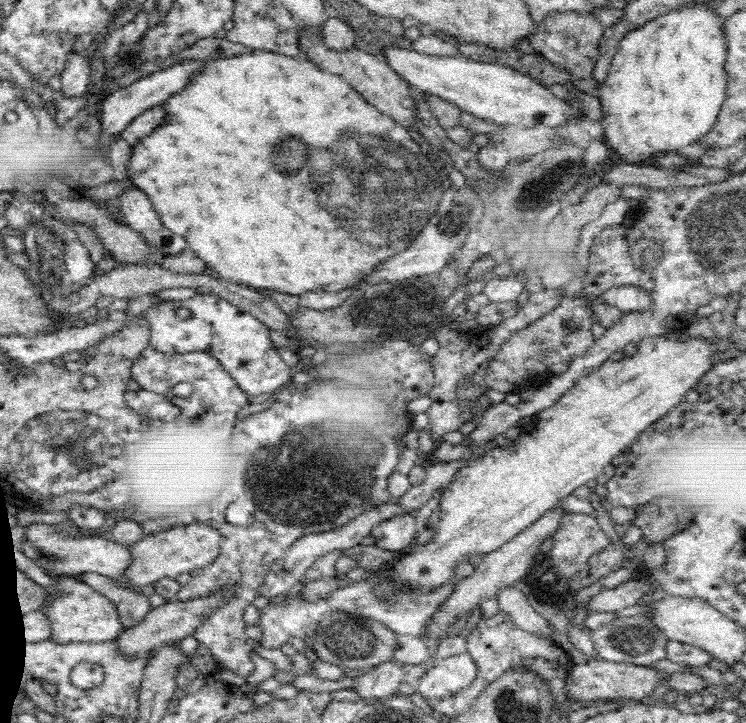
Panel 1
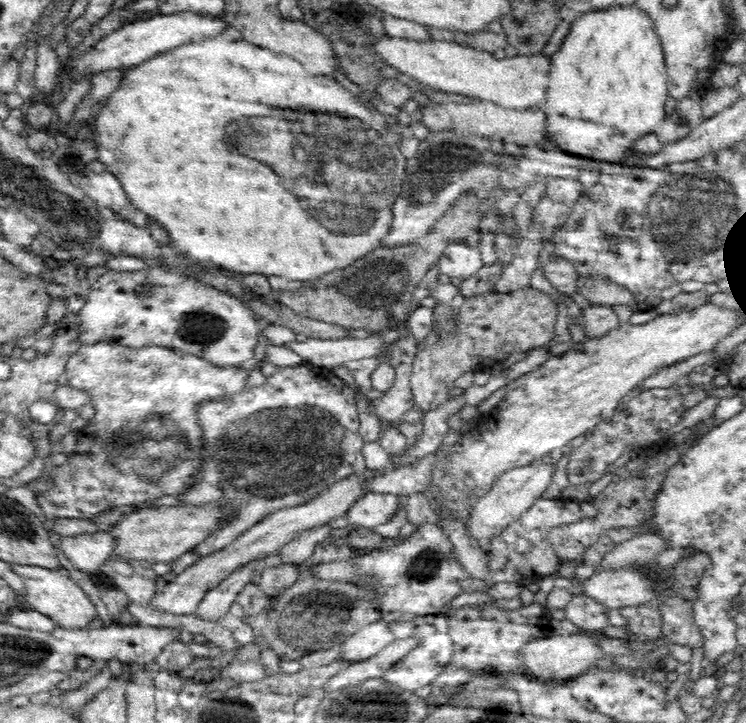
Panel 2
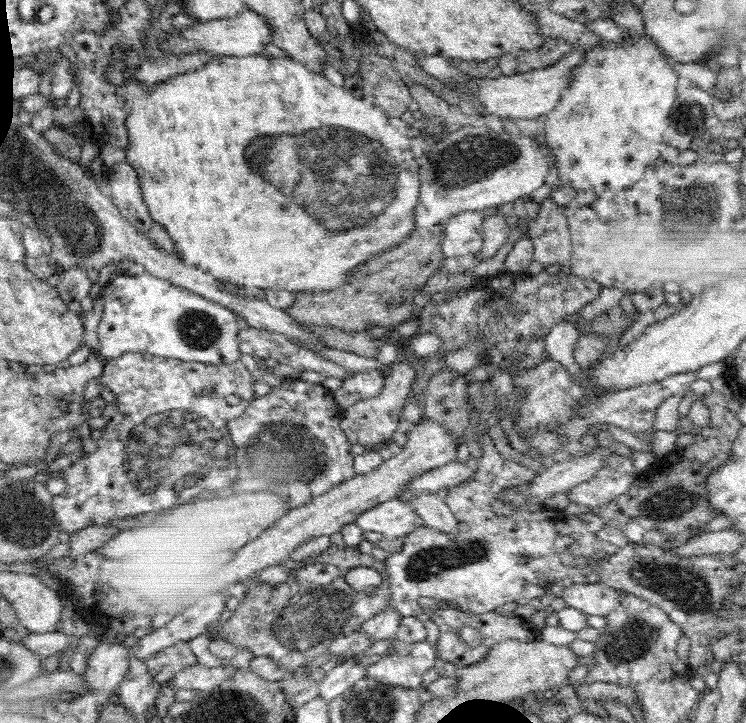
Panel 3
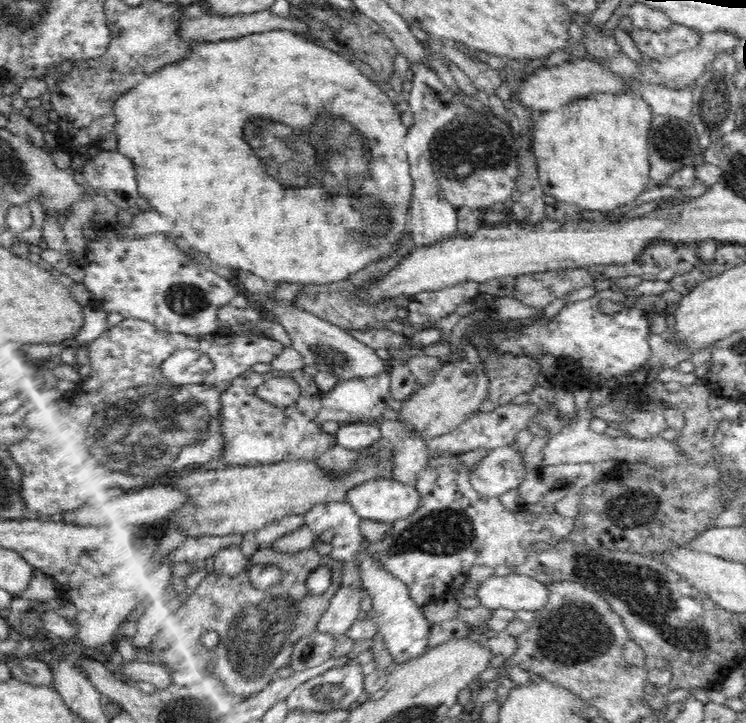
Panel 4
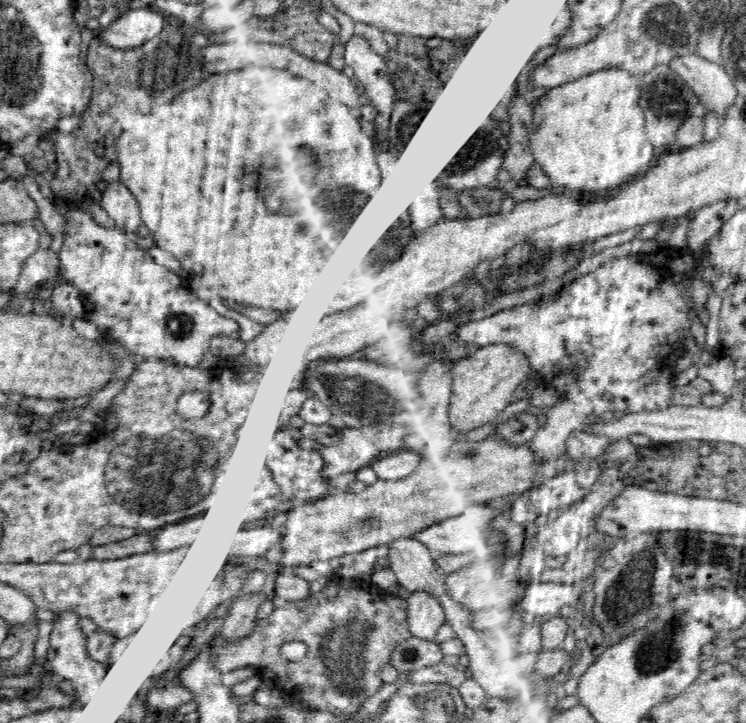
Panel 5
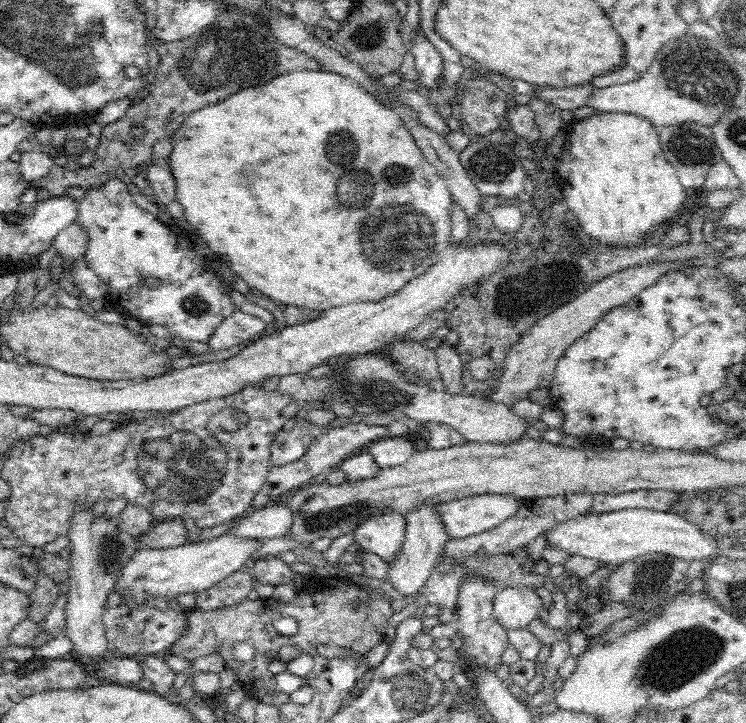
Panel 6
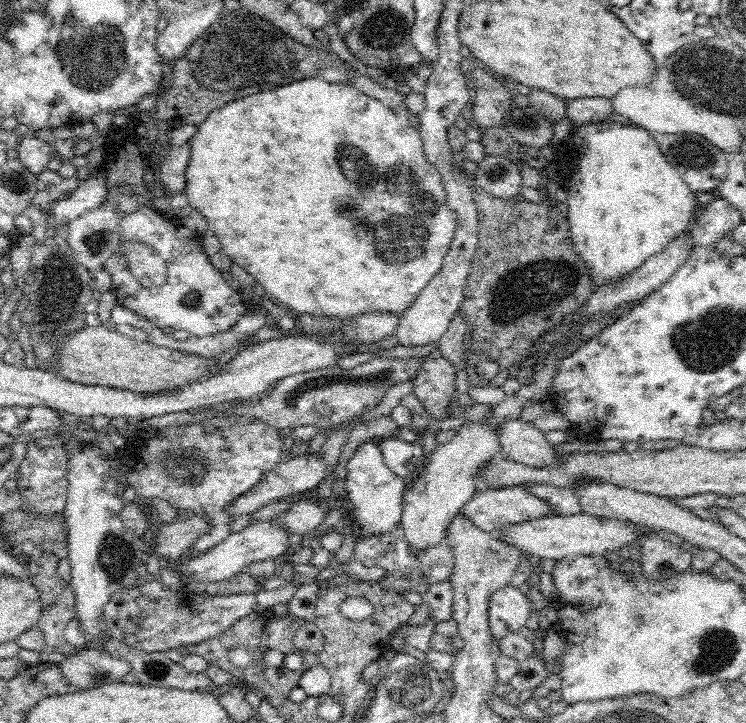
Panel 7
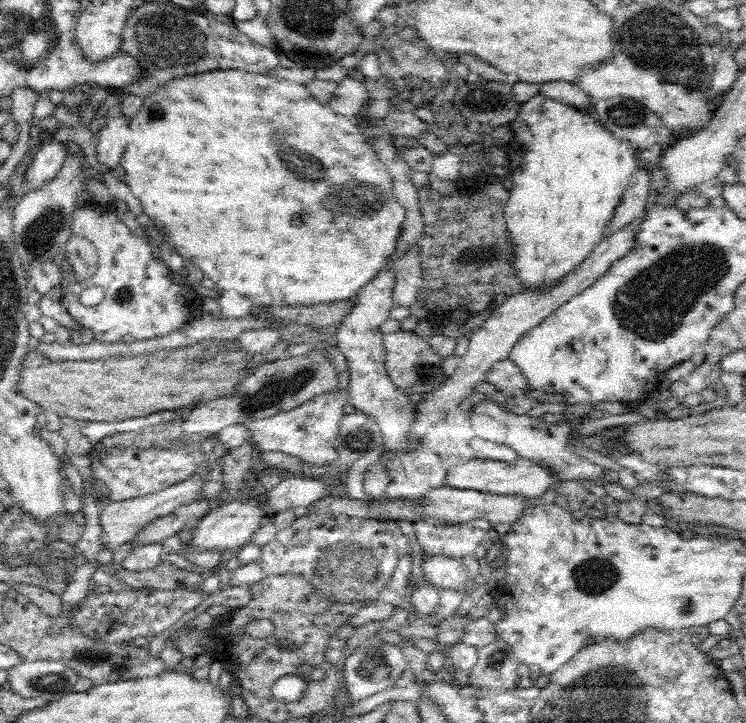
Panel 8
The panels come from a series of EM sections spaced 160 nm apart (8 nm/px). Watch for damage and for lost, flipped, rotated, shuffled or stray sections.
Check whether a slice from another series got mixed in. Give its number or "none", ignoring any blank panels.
none

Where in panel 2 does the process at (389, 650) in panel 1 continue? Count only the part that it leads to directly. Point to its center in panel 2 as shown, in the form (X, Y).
(309, 616)

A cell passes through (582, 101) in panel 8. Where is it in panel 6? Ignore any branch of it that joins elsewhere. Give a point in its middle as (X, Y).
(576, 99)

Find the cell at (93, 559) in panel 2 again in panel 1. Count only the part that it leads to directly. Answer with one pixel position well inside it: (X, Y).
(62, 557)

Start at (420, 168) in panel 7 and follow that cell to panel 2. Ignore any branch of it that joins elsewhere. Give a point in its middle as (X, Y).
(336, 167)

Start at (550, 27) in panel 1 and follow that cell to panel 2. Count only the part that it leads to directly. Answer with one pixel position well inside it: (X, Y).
(534, 20)

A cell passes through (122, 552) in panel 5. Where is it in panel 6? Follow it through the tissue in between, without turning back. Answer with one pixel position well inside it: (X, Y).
(166, 535)

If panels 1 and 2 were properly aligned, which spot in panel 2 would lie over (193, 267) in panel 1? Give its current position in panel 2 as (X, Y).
(149, 244)

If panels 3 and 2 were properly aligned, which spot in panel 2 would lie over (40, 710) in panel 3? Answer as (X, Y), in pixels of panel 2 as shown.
(74, 694)

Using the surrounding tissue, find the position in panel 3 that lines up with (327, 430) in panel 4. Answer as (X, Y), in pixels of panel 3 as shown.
(345, 460)

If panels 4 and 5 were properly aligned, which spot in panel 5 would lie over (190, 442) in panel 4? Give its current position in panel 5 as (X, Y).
(199, 477)

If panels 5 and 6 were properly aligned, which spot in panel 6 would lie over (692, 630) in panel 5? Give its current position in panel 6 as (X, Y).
(683, 660)

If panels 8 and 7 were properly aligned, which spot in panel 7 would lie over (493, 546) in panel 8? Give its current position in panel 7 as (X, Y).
(533, 574)

